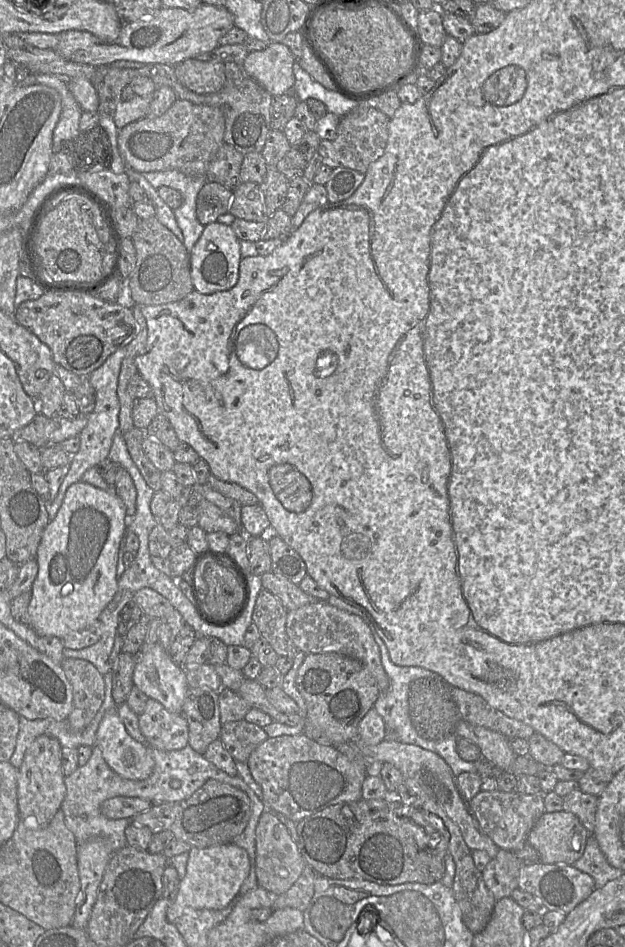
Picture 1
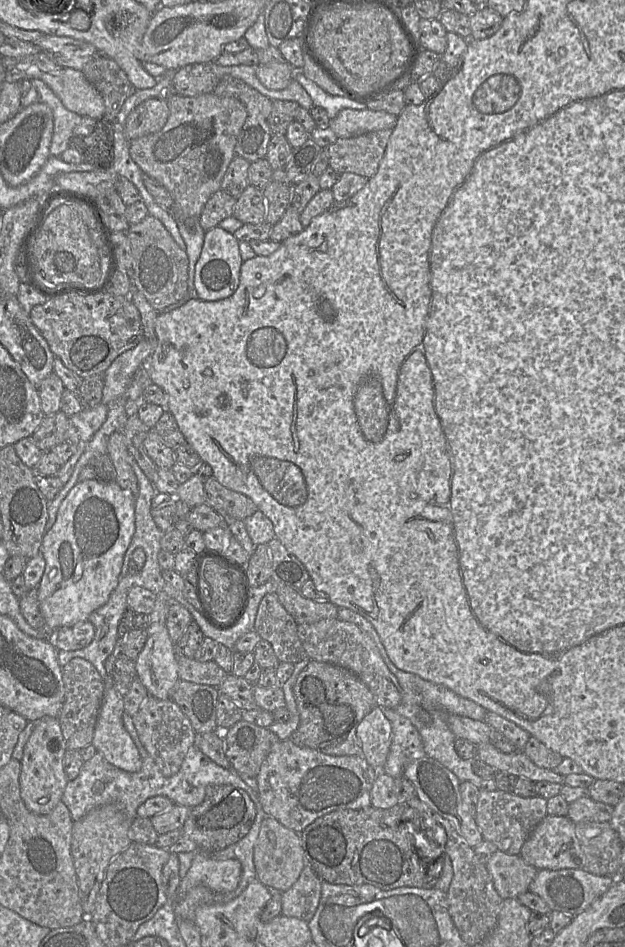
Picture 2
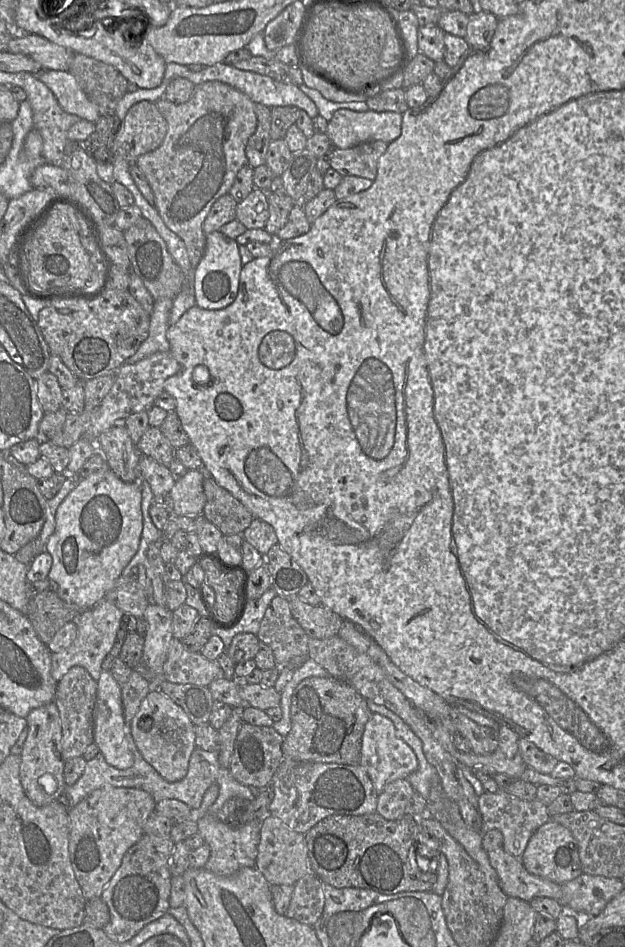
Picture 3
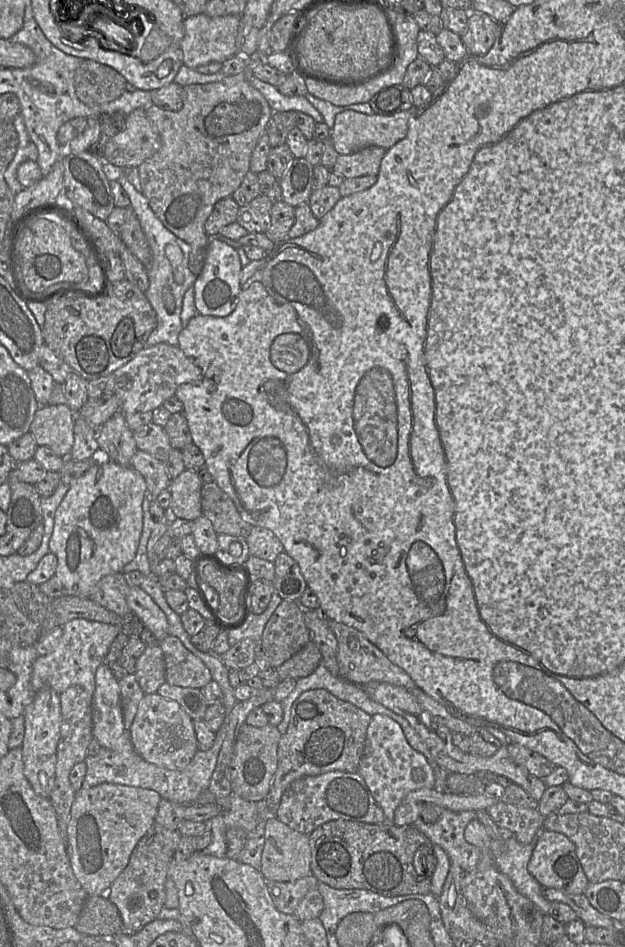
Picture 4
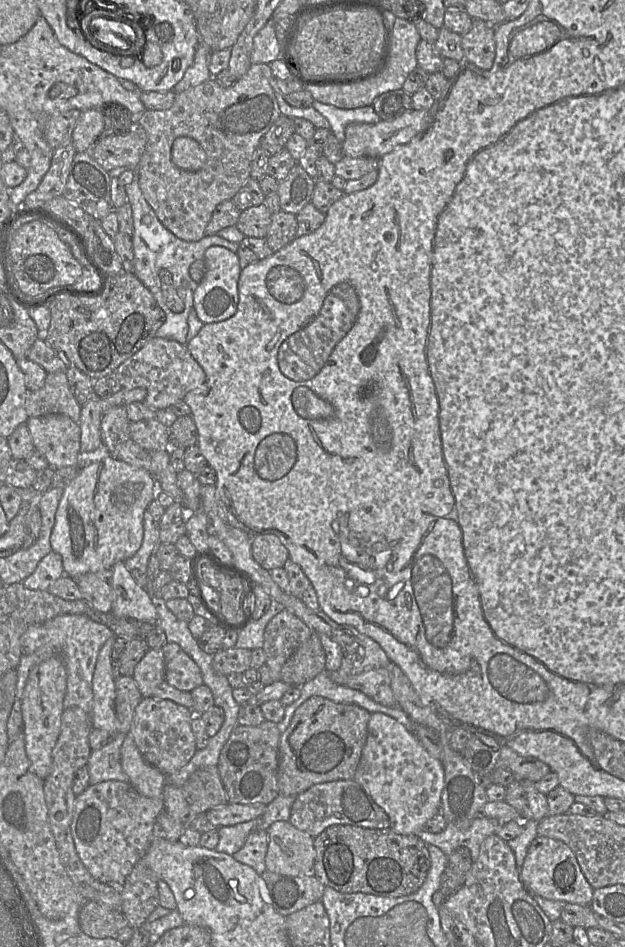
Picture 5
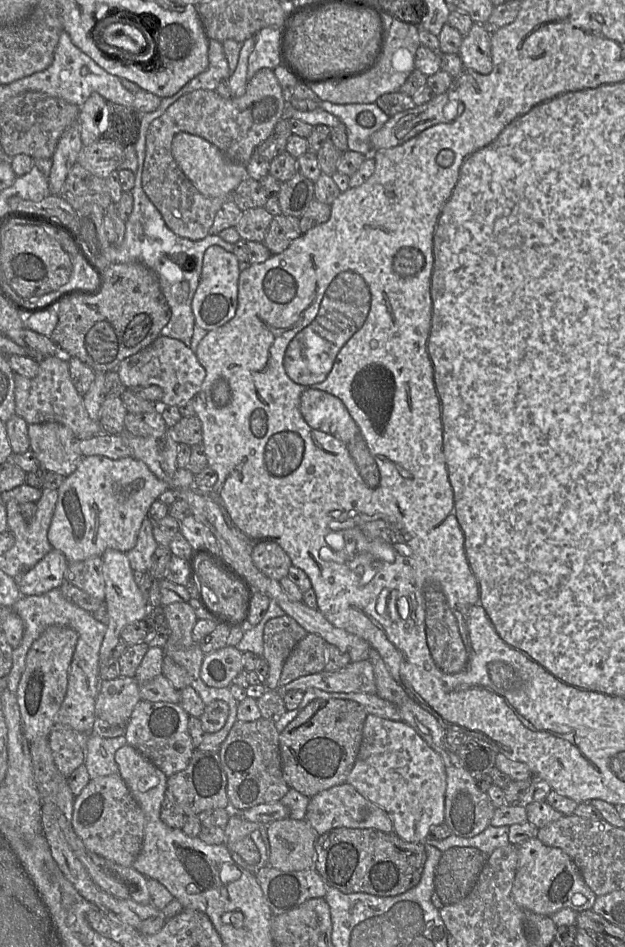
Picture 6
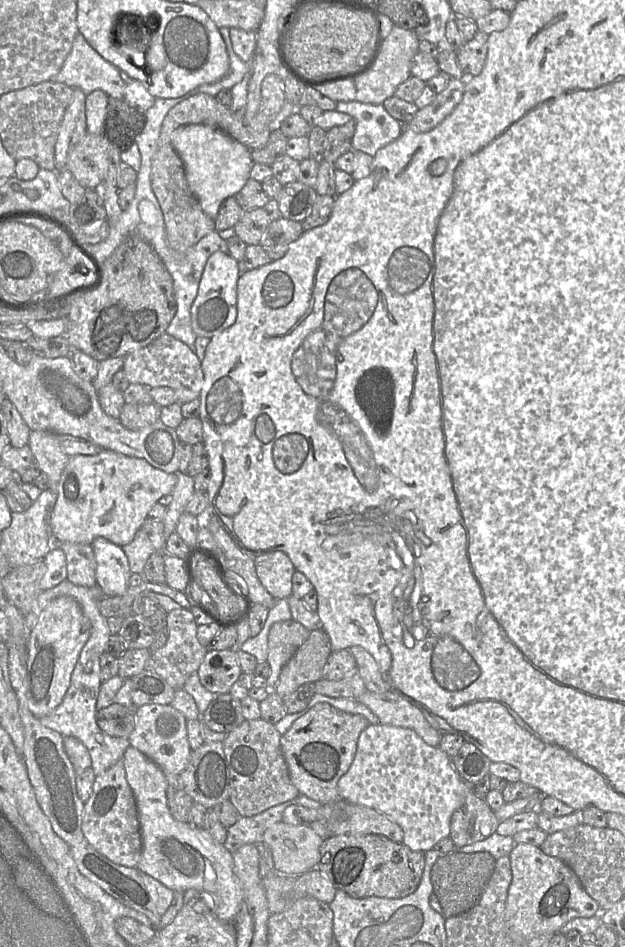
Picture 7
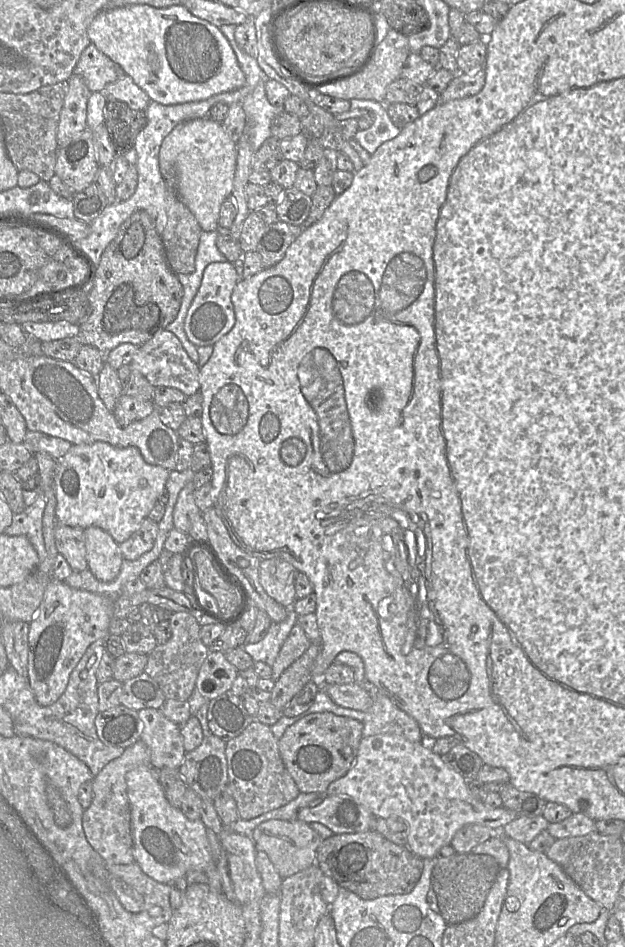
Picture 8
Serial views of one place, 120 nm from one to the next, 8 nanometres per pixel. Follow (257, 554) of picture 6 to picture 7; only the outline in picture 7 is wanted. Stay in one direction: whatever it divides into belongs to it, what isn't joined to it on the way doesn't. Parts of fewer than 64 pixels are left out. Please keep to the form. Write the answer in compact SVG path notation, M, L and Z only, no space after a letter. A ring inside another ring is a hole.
M269 551L254 558L256 573L262 585L275 599L292 595L292 578L296 571L289 556L283 551Z

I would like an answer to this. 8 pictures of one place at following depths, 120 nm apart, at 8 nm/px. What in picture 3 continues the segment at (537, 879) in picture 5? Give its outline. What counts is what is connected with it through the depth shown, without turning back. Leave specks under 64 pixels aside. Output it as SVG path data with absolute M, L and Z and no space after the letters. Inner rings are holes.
M552 819L534 832L520 859L529 873L560 885L583 873L577 841L572 832Z

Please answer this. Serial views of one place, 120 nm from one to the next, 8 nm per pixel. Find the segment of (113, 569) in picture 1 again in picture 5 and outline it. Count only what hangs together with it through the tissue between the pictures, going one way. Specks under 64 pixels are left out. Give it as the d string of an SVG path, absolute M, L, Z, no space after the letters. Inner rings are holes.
M107 455L89 465L80 468L77 476L64 488L63 495L60 499L58 509L55 515L55 524L50 536L50 545L53 551L59 553L62 557L64 574L75 577L85 573L97 572L103 569L112 568L118 562L124 562L132 557L141 547L144 536L144 512L149 504L156 499L157 481L152 474L141 467L135 467L128 464L113 455Z

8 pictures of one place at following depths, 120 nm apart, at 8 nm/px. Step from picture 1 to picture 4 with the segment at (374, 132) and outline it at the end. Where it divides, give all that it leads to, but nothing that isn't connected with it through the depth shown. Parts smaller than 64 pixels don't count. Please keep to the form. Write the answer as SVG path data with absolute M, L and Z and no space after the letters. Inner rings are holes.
M367 147L348 155L339 155L332 171L342 177L376 176L386 150L382 147Z

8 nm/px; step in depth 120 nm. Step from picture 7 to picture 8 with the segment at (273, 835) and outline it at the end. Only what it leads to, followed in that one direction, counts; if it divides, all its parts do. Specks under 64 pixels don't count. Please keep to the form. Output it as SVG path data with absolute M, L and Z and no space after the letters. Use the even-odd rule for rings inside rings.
M271 819L255 827L250 836L256 850L266 853L282 878L315 865L317 848L322 842L321 837L310 828L309 824L300 820Z

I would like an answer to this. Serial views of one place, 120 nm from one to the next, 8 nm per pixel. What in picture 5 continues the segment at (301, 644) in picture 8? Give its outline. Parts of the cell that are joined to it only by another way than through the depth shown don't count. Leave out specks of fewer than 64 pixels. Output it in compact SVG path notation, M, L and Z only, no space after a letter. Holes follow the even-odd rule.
M287 609L269 621L264 632L263 650L272 681L281 680L283 665L312 633L311 628Z

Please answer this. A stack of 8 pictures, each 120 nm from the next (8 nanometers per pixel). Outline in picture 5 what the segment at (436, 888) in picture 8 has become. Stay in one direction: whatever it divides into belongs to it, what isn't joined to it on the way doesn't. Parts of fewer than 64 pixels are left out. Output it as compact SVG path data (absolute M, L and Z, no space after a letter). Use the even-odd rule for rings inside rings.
M458 847L447 856L447 865L441 875L439 890L445 899L464 885L472 864L471 853L466 847Z

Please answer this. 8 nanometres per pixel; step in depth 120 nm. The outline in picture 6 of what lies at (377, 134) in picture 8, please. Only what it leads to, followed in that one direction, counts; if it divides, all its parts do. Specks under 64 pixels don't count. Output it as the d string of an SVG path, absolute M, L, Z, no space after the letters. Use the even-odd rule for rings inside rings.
M321 101L319 107L339 118L346 128L348 149L364 156L372 155L370 138L390 118L376 103L339 105Z

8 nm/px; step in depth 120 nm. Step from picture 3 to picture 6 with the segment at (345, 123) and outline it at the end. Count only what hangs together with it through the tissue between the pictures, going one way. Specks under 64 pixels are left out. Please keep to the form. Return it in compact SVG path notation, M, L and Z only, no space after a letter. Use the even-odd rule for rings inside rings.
M447 92L414 108L399 112L370 138L373 151L401 145L439 123L453 122L464 111L460 101L450 100Z

